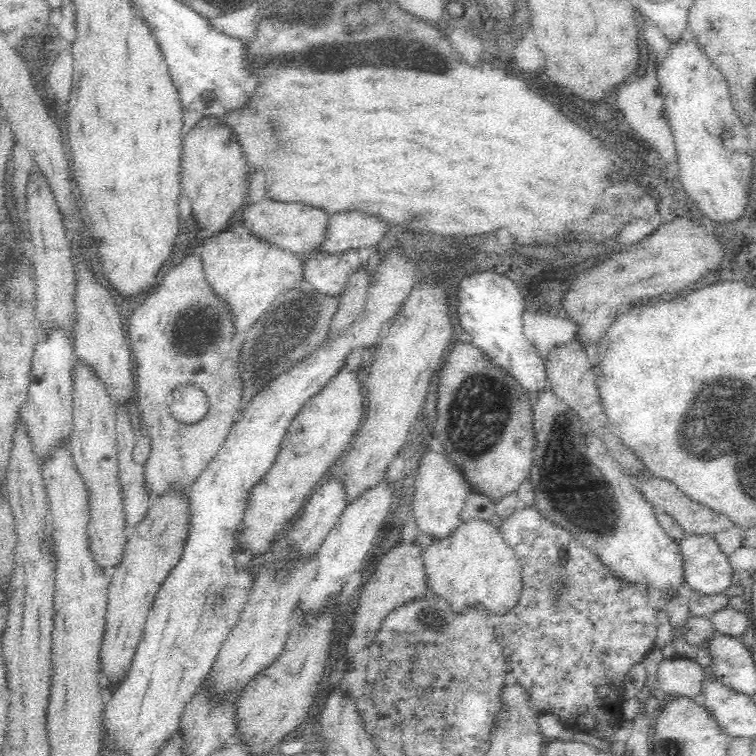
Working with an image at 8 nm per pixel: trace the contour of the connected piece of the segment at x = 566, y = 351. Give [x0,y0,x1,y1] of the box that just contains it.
[545,339,612,440]

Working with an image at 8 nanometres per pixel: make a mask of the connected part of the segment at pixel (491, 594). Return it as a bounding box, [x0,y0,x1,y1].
[421,520,522,615]

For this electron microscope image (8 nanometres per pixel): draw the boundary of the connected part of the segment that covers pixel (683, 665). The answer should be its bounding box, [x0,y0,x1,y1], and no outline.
[657,658,714,703]

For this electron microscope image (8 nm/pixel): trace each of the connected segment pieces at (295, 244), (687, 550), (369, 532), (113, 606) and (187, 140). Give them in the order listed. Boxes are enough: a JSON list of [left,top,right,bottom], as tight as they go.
[[243,198,332,255],[679,535,734,594],[299,475,400,613],[101,484,192,687],[181,117,247,232]]

